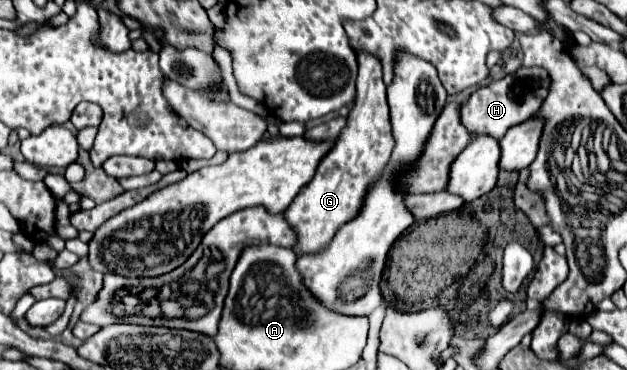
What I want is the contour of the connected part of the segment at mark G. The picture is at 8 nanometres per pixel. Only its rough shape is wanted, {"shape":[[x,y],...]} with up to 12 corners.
{"shape":[[358,53],[346,127],[282,213],[296,255],[362,209],[394,135],[380,61]]}

